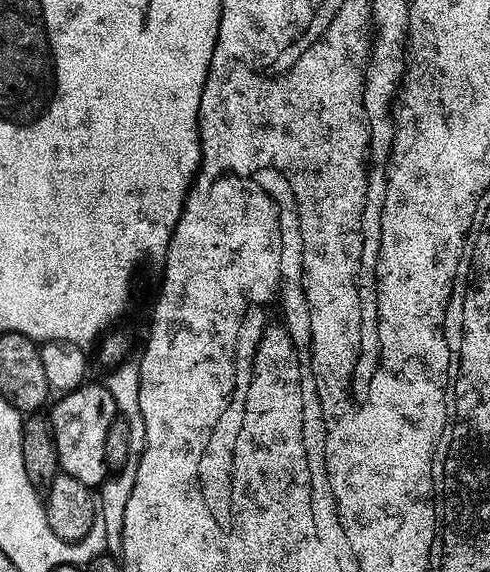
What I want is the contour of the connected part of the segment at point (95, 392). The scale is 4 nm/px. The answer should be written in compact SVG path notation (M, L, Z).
M102 382L84 383L76 390L59 395L57 399L53 401L54 409L48 412L48 419L54 435L59 469L65 475L76 478L76 482L84 482L87 488L97 489L108 476L104 442L108 442L108 426L112 426L118 416L116 402Z

